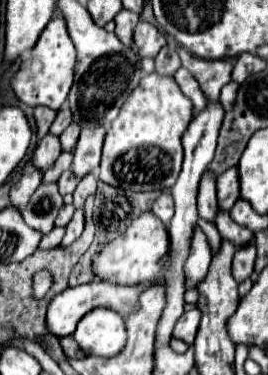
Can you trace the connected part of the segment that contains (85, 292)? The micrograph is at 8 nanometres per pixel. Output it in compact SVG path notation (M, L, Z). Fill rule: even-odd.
M93 280L93 282L87 282L87 284L75 286L75 288L67 288L67 290L63 290L61 294L57 294L51 300L49 310L47 310L47 326L49 326L49 330L55 336L61 338L61 336L73 334L77 322L87 312L91 312L93 308L99 308L99 306L101 308L111 308L111 310L115 310L121 316L129 316L133 310L139 310L139 294L143 290L145 290L143 284L137 284L137 286L121 286L121 284L111 284L107 280Z

